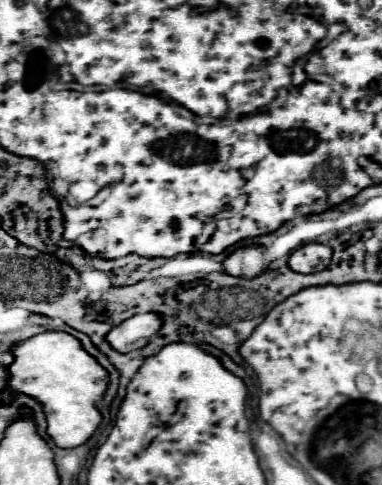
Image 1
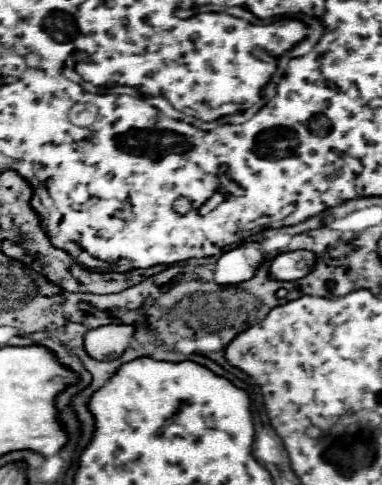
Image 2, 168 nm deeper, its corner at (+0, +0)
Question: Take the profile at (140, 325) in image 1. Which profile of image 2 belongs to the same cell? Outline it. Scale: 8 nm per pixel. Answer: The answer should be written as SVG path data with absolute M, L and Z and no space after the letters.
M126 324L92 328L84 334L84 350L94 360L116 360L128 348L132 334L134 334L134 326L126 326Z

